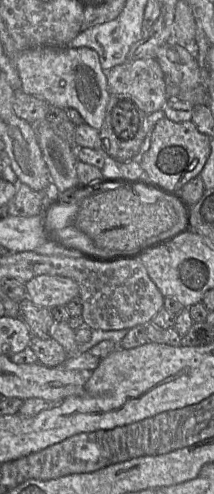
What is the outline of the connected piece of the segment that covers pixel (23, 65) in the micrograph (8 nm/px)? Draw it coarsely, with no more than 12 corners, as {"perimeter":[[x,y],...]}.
{"perimeter":[[88,47],[18,51],[24,93],[101,129],[110,93]]}

